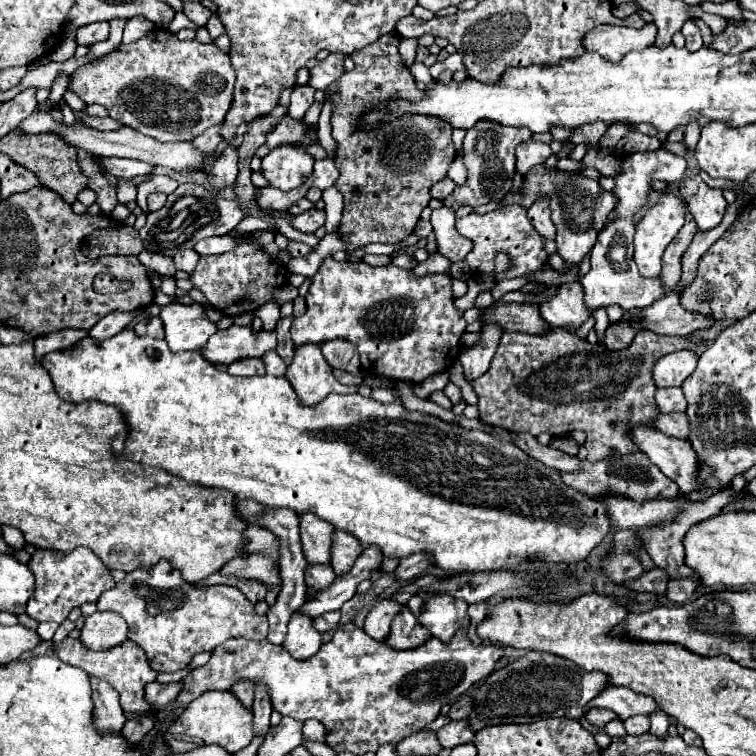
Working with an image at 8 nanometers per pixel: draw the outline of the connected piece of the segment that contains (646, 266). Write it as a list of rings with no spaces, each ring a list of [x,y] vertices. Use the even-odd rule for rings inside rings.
[[[663,194],[661,200],[637,224],[635,262],[641,276],[657,278],[661,274],[661,256],[683,226],[683,214],[685,202],[673,194]]]

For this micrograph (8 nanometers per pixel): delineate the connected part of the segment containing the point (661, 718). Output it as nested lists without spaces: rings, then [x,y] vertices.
[[[659,710],[651,712],[651,714],[649,714],[649,722],[651,722],[651,728],[649,728],[651,734],[655,734],[655,736],[667,736],[669,718],[667,718],[665,712],[659,712]]]

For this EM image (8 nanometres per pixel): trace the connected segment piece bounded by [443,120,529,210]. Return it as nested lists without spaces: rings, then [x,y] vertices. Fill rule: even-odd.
[[[479,120],[473,128],[467,130],[465,140],[463,140],[463,148],[465,148],[463,162],[469,172],[467,182],[463,186],[457,186],[455,192],[443,200],[443,204],[451,206],[451,208],[455,206],[455,210],[457,210],[463,204],[481,206],[491,200],[501,200],[513,186],[515,148],[525,140],[529,140],[527,128],[523,130],[523,128],[503,126],[503,124],[491,122],[491,120]]]

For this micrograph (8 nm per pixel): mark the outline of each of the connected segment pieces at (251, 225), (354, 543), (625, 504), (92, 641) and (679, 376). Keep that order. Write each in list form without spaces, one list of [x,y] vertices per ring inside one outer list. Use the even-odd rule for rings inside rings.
[[[245,216],[233,232],[255,232],[255,230],[273,230],[273,224],[269,224],[265,220],[259,220],[255,216]]]
[[[335,532],[333,548],[331,548],[333,572],[337,576],[343,576],[345,572],[349,572],[351,564],[355,564],[355,556],[359,556],[361,550],[363,546],[359,544],[359,540],[355,540],[355,536],[351,536],[349,532]]]
[[[719,492],[719,494],[699,500],[699,502],[693,502],[693,500],[685,498],[683,494],[669,498],[669,500],[663,498],[663,500],[643,500],[643,502],[631,500],[627,496],[607,494],[601,498],[601,502],[607,508],[611,526],[615,526],[619,530],[633,530],[639,536],[643,548],[649,552],[649,556],[661,570],[665,570],[671,578],[691,578],[691,576],[695,576],[695,570],[683,564],[681,540],[683,540],[687,528],[691,528],[691,524],[719,514],[721,508],[731,502],[731,492]]]
[[[95,612],[85,618],[81,642],[91,650],[107,650],[127,640],[127,622],[115,612]]]
[[[679,350],[667,356],[661,356],[653,368],[653,380],[657,388],[663,386],[681,386],[681,382],[695,370],[699,356],[695,352]]]

